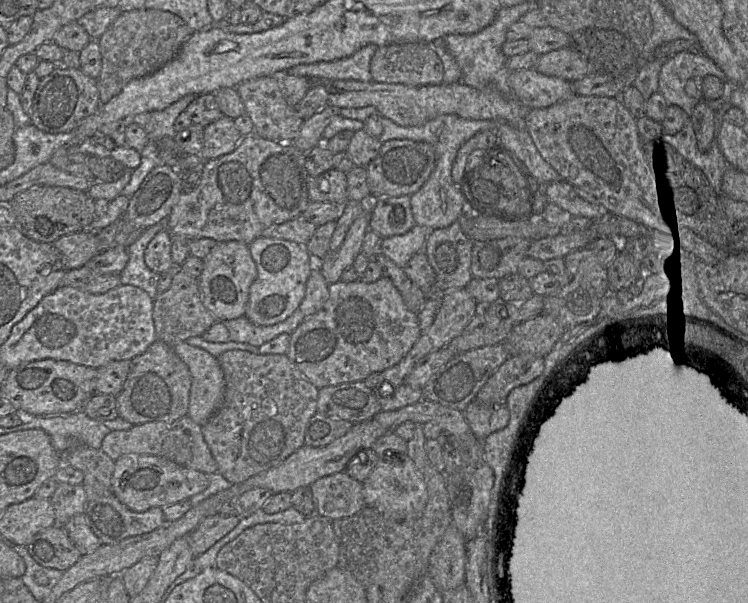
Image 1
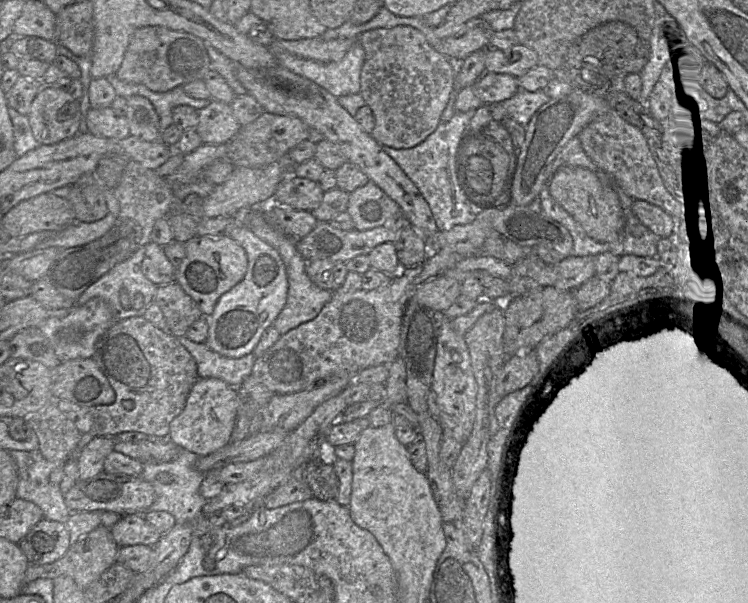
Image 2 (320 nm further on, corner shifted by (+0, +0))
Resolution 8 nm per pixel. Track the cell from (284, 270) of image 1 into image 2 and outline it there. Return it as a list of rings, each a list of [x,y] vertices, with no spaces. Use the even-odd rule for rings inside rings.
[[[237,225],[229,234],[246,252],[248,266],[243,279],[224,293],[209,317],[209,331],[205,344],[213,351],[229,357],[241,358],[251,353],[267,329],[283,309],[288,294],[288,278],[283,260],[276,249],[258,238],[247,226]]]

